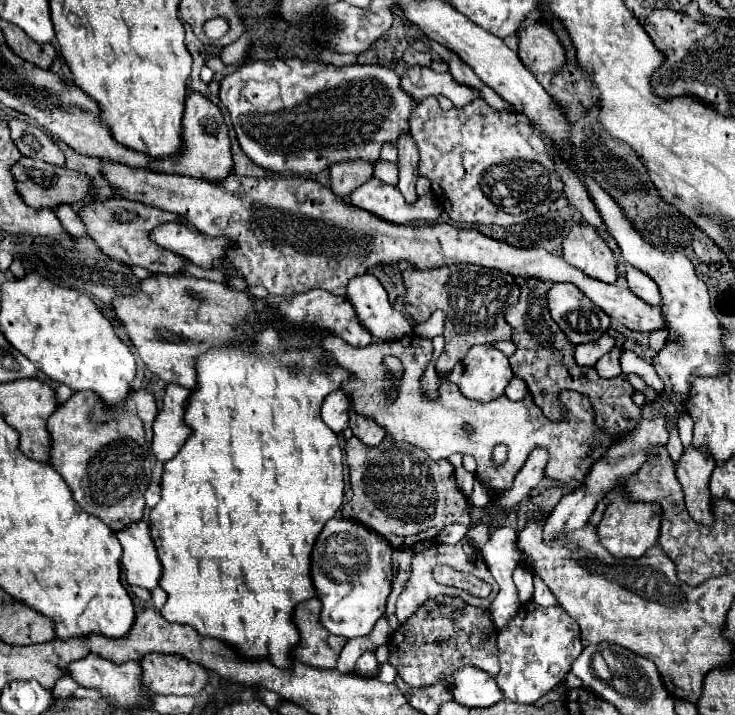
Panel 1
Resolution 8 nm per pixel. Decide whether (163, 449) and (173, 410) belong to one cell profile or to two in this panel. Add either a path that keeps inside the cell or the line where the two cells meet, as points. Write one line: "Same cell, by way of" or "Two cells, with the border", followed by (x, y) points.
Same cell, by way of (170, 430)

